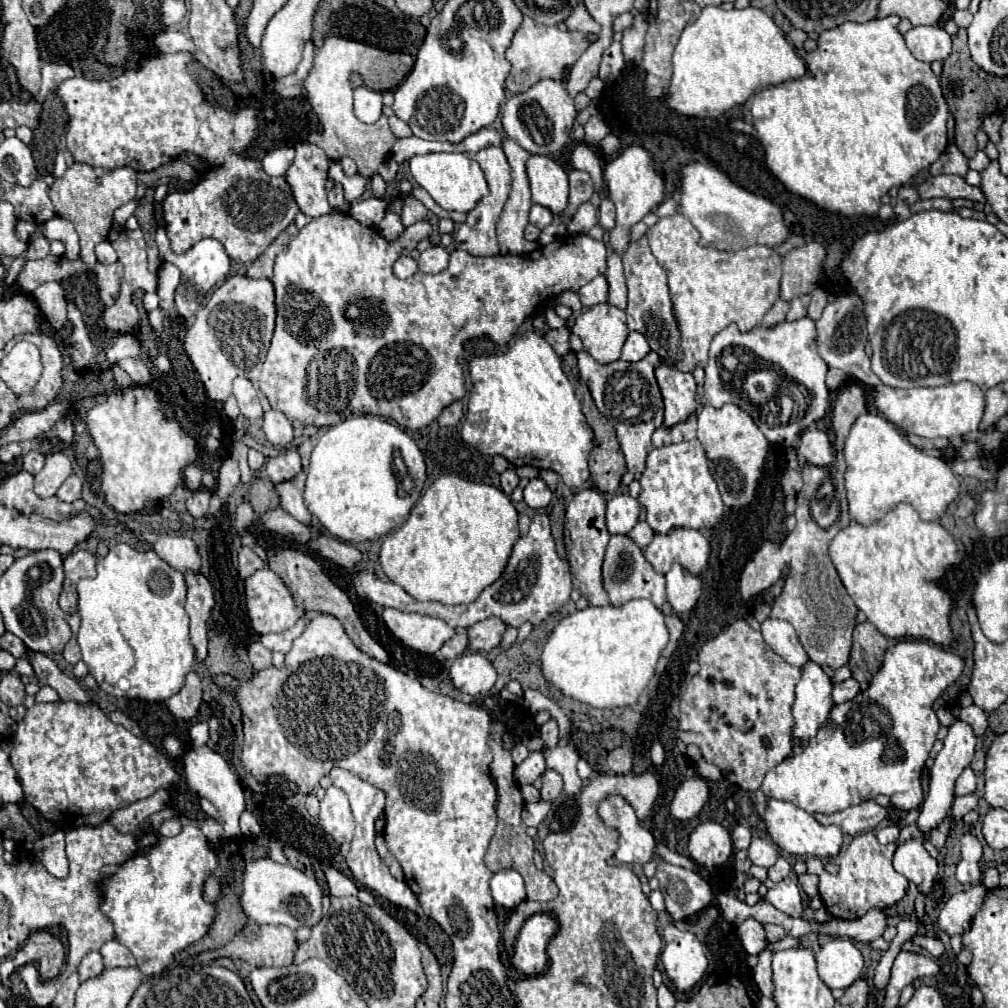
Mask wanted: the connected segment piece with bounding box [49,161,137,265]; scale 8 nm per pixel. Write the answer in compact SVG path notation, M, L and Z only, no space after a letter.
M75 161L71 167L67 167L65 175L55 177L55 183L49 187L49 197L53 201L57 215L75 225L75 231L81 239L81 261L87 265L97 263L93 249L97 243L101 243L109 235L115 209L131 201L137 193L137 171L135 169L119 167L113 171Z

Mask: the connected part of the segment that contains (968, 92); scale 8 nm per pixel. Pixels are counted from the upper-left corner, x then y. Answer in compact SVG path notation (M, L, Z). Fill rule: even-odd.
M959 29L957 35L953 35L953 53L943 61L943 73L941 73L941 87L945 99L951 103L951 113L955 117L955 145L961 149L961 153L971 159L977 153L975 133L981 127L981 115L987 113L987 99L989 95L995 95L991 85L997 85L993 81L995 77L987 75L979 65L973 63L969 51L967 51L967 33L965 29Z

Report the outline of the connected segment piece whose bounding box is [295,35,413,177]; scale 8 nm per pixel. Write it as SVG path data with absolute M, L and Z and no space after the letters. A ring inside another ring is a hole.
M337 35L327 37L323 45L317 47L313 69L303 81L307 101L313 107L315 115L319 117L321 131L307 133L305 129L295 129L299 141L315 143L333 161L339 161L341 157L351 157L357 163L359 173L363 177L371 177L377 171L377 167L389 157L391 147L397 141L397 137L389 129L387 117L381 117L373 125L367 125L355 117L349 75L359 73L363 83L373 91L393 91L397 85L401 85L401 81L407 77L411 67L413 67L413 57L409 54L377 49L377 47L351 41L351 39L343 39Z

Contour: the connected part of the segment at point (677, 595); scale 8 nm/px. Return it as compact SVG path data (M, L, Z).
M673 563L667 577L667 601L677 613L685 613L695 607L703 593L703 577L689 573L679 563Z

